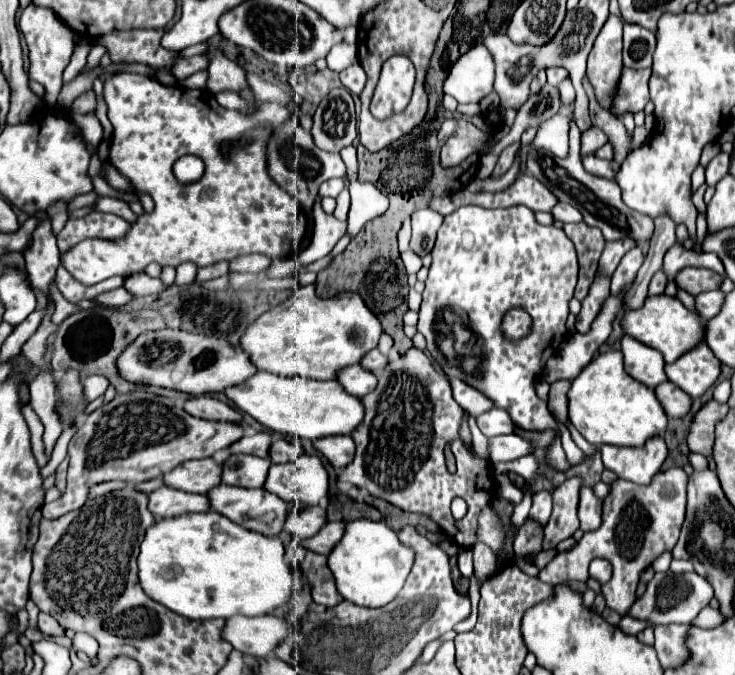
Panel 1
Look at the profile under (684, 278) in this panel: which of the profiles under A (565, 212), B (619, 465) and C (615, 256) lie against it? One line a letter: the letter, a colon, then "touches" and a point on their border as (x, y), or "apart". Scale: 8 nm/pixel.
A: apart
B: apart
C: apart

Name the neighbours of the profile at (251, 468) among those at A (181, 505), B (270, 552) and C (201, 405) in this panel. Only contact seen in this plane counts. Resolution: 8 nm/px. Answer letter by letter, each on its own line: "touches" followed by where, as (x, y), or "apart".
A: apart
B: apart
C: apart

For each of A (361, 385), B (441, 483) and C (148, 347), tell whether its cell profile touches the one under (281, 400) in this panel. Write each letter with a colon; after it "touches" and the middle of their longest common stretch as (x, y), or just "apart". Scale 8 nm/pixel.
A: touches (345, 390)
B: touches (362, 417)
C: touches (240, 381)

